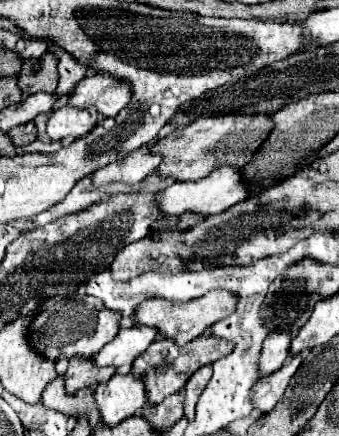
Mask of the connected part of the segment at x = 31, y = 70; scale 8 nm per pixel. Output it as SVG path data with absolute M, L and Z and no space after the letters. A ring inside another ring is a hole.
M45 52L39 60L25 60L17 76L17 84L23 94L35 92L55 92L57 88L57 58Z

